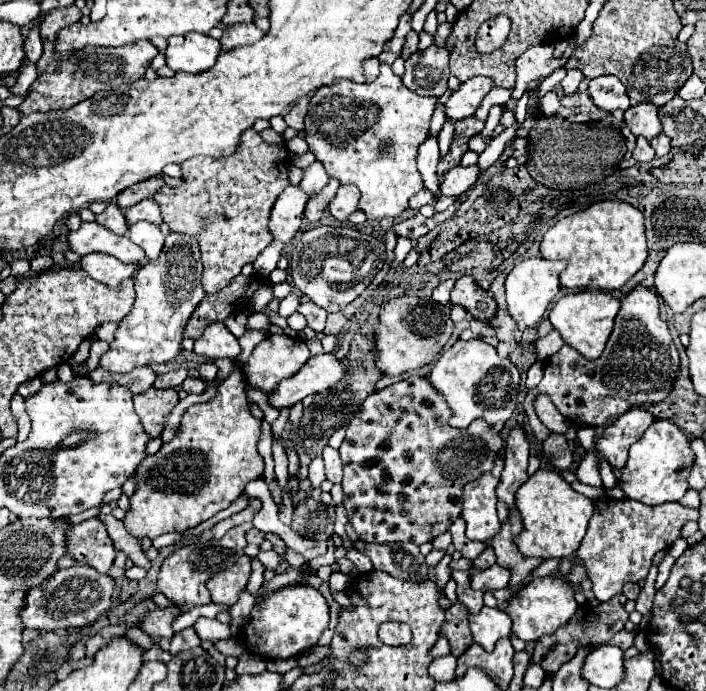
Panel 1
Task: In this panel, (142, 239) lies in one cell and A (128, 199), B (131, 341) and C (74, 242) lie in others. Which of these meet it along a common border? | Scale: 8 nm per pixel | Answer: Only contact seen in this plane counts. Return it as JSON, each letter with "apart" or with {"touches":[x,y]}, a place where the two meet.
{"A":"apart","B":{"touches":[161,250]},"C":{"touches":[136,244]}}

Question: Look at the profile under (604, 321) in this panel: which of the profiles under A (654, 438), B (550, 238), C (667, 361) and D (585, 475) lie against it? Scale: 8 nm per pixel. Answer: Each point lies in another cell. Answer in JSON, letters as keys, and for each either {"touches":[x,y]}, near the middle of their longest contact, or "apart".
{"A":"apart","B":{"touches":[593,289]},"C":{"touches":[605,344]},"D":"apart"}

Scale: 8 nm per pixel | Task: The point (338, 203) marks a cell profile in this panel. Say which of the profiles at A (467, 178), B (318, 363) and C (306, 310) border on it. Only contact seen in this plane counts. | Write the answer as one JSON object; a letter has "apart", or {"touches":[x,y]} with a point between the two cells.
{"A":"apart","B":"apart","C":"apart"}

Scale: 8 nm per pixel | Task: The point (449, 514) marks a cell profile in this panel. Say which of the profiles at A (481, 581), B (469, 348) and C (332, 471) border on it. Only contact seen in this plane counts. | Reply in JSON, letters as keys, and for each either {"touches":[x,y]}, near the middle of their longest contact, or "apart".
{"A":"apart","B":{"touches":[451,411]},"C":{"touches":[342,465]}}

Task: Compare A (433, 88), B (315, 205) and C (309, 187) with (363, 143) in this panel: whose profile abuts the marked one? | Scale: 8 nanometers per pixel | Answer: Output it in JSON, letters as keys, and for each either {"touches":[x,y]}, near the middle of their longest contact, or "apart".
{"A":{"touches":[414,91]},"B":{"touches":[336,178]},"C":{"touches":[323,166]}}

